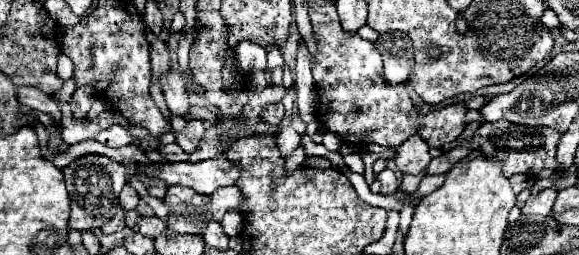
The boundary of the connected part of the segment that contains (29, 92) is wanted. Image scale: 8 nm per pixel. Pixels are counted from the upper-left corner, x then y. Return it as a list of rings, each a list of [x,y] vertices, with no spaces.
[[[19,86],[17,88],[17,100],[19,100],[19,104],[25,104],[37,112],[51,116],[55,122],[61,122],[61,110],[59,110],[57,102],[51,96],[47,96],[45,92],[41,92],[39,88]]]

